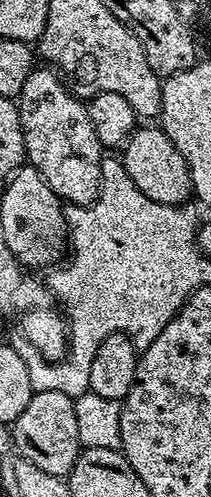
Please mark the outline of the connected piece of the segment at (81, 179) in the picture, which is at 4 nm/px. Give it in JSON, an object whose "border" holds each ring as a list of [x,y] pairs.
{"border":[[[33,68],[26,83],[22,83],[22,91],[18,98],[24,136],[24,156],[27,164],[33,165],[38,175],[46,179],[50,191],[54,191],[54,195],[60,198],[61,202],[68,205],[92,205],[100,195],[105,150],[94,131],[94,123],[90,123],[87,104],[70,91],[65,78],[55,68],[43,68]]]}

